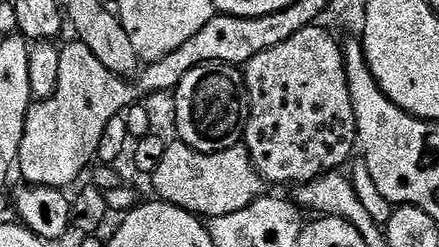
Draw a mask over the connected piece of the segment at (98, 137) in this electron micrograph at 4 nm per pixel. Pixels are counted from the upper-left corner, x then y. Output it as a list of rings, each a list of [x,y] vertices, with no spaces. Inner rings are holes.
[[[71,41],[63,44],[60,52],[58,85],[49,99],[33,102],[28,116],[24,118],[24,136],[20,146],[18,171],[24,174],[23,182],[33,187],[58,187],[68,189],[68,186],[88,167],[88,162],[96,159],[96,150],[102,141],[102,133],[106,125],[115,115],[127,111],[137,102],[136,91],[129,80],[123,75],[110,73],[94,53],[84,43]]]

